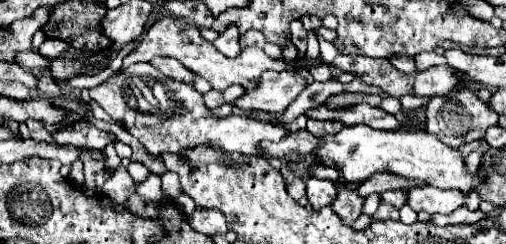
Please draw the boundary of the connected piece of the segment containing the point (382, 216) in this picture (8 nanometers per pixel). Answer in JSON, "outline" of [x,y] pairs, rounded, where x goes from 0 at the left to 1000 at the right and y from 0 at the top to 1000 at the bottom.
{"outline":[[[749,840],[749,857],[737,881],[737,906],[761,906],[761,898],[789,898],[789,865],[777,840]]]}

